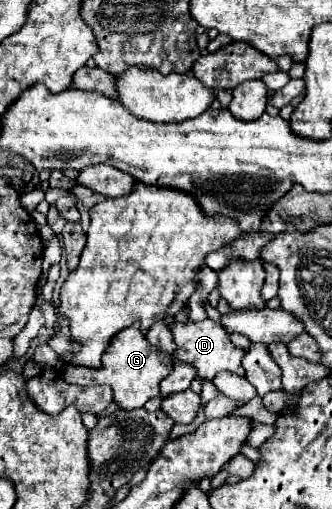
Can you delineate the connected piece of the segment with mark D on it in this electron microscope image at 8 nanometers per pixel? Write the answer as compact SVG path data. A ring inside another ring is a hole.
M203 319L203 321L187 321L187 323L171 323L171 333L173 333L173 341L177 345L177 351L175 351L175 357L185 361L185 363L191 363L195 369L197 369L197 375L199 379L213 379L219 371L231 371L231 373L237 373L237 375L243 375L243 367L241 367L241 359L243 359L243 351L237 349L227 331L211 321L211 319Z

